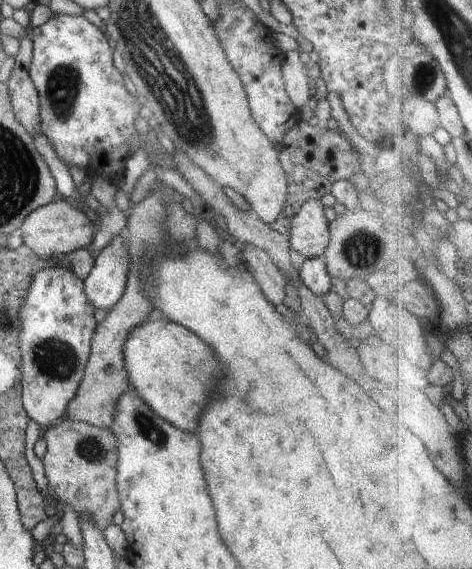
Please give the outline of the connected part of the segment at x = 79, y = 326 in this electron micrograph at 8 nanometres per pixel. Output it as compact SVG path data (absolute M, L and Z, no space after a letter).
M52 267L37 271L19 311L19 348L21 353L21 400L29 415L40 427L47 427L67 412L68 403L78 391L91 352L91 339L96 329L95 307L84 293L83 280L70 268Z

